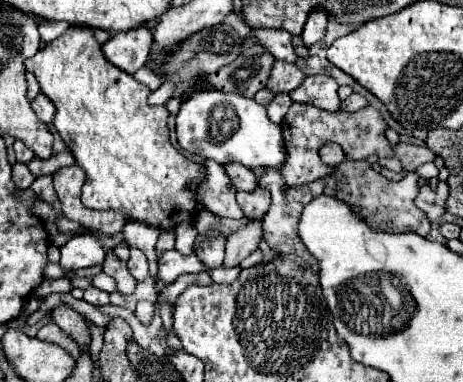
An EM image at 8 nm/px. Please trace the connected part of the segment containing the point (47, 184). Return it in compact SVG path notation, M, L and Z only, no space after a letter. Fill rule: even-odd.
M45 175L45 177L37 177L31 185L31 189L39 195L41 201L47 201L47 203L55 203L57 201L57 193L53 189L53 177L51 175Z

